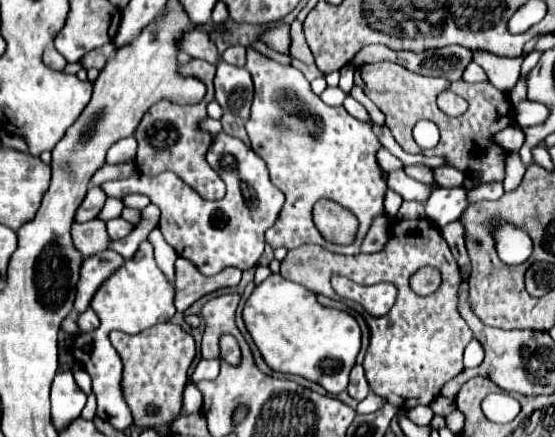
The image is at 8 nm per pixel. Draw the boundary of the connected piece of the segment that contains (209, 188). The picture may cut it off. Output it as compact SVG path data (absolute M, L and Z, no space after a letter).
M191 59L189 63L181 65L181 73L185 77L199 77L207 85L207 93L199 105L175 105L167 101L157 101L147 109L143 115L135 139L139 143L137 147L137 169L147 175L159 175L163 171L173 171L177 177L181 177L187 185L191 185L203 199L221 199L225 195L225 185L223 179L207 165L205 153L211 145L211 135L203 135L197 131L197 123L207 115L205 105L213 99L213 75L215 75L215 65Z

